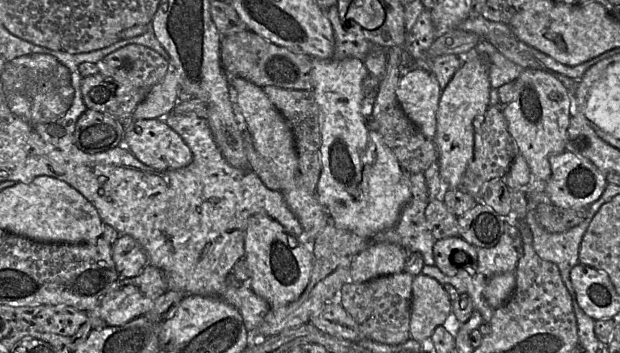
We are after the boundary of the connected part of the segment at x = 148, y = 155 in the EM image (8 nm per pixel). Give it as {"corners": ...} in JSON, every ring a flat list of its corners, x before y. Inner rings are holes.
{"corners":[[164,119,133,120,123,142,143,164,156,170,175,170,192,161,192,152]]}

